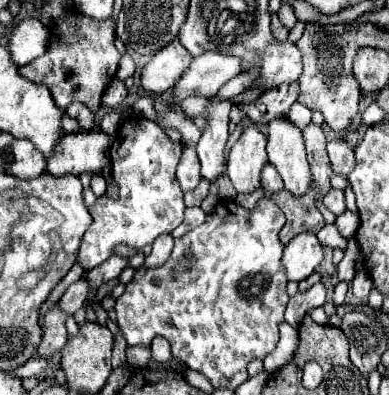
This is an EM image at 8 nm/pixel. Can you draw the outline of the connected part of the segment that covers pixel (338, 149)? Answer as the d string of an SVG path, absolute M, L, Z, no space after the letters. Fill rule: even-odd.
M338 138L338 140L328 142L328 156L330 156L332 170L336 174L352 172L352 168L354 168L354 148L346 140Z

